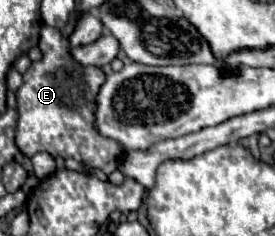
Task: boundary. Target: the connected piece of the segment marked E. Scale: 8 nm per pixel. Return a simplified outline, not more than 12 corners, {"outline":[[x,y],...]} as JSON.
{"outline":[[58,28],[16,90],[16,146],[118,168],[94,130],[96,66],[78,66]]}

